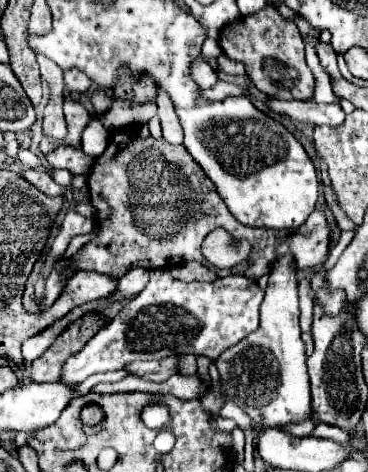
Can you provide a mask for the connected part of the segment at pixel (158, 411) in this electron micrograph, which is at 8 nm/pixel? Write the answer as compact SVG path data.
M148 402L148 404L142 408L140 418L142 418L142 422L144 422L148 428L152 428L152 430L164 430L164 428L168 428L168 424L172 422L168 406L162 404L162 402Z

